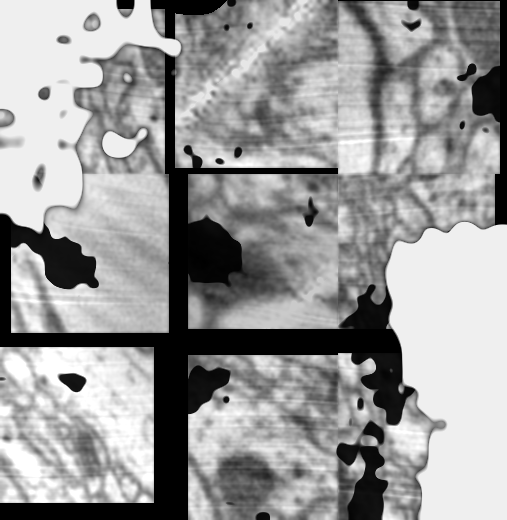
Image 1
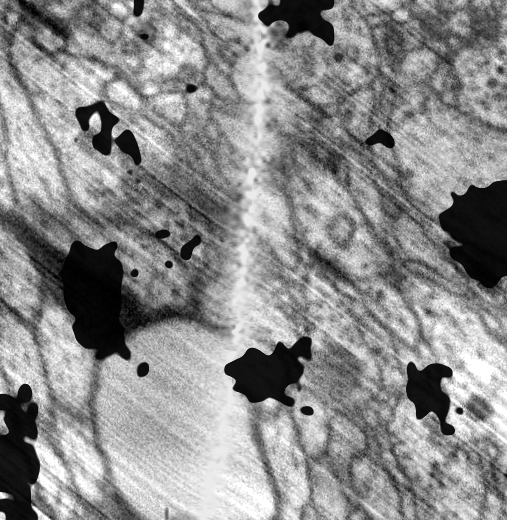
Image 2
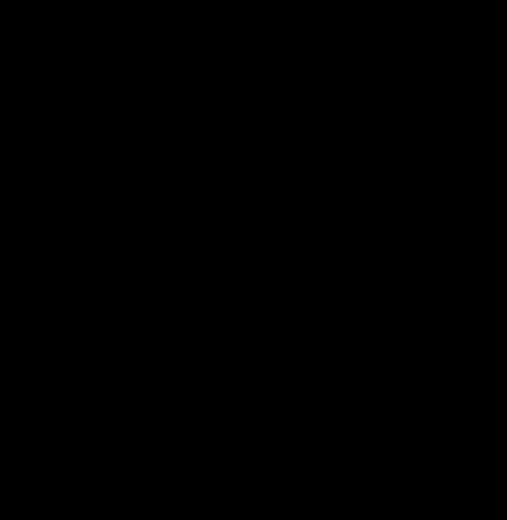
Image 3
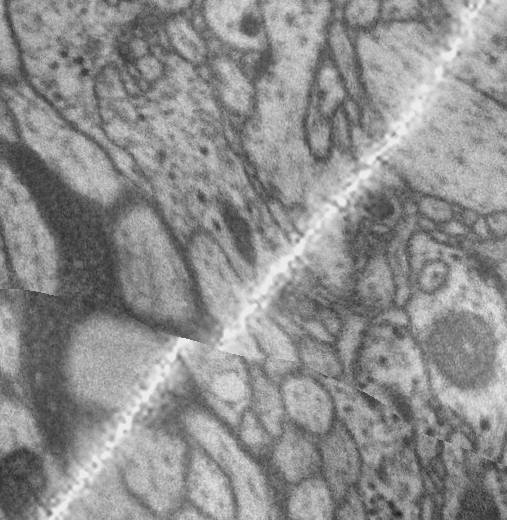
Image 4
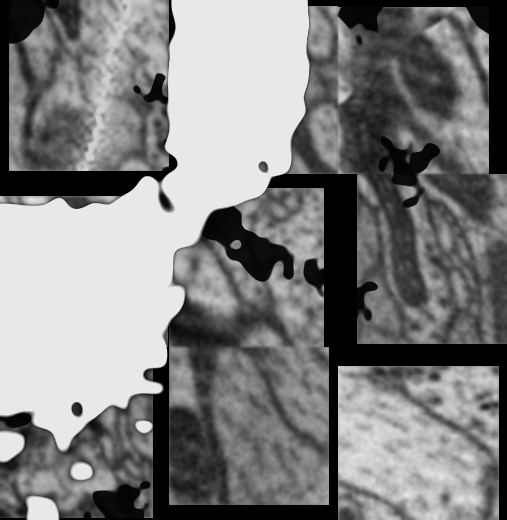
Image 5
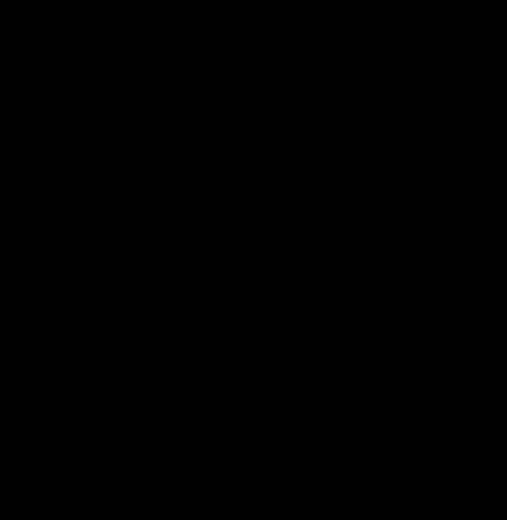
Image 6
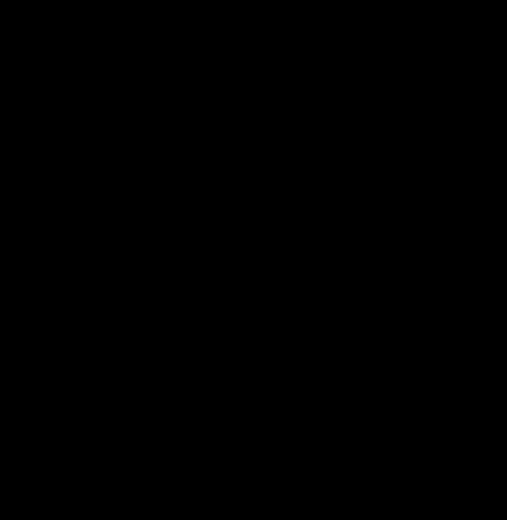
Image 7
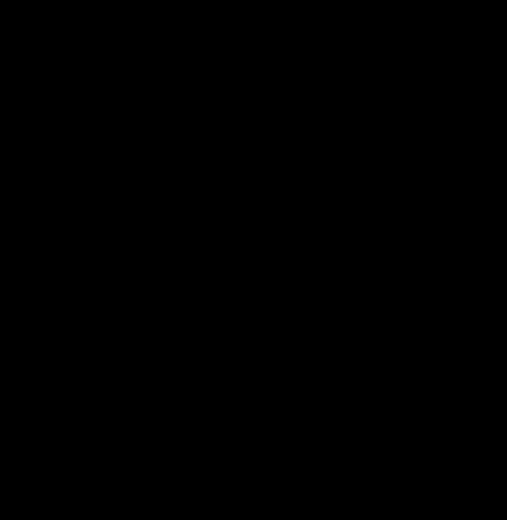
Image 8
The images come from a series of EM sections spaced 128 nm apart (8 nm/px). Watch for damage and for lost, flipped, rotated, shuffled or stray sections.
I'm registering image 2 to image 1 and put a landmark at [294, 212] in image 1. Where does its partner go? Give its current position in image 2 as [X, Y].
[130, 236]

